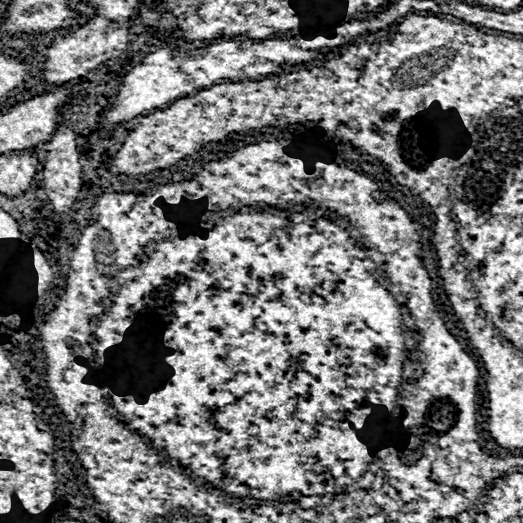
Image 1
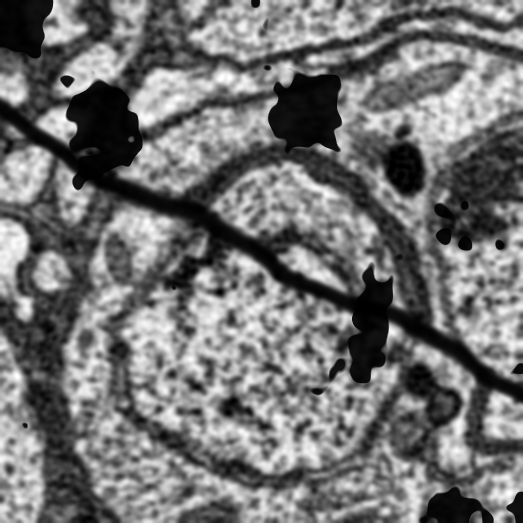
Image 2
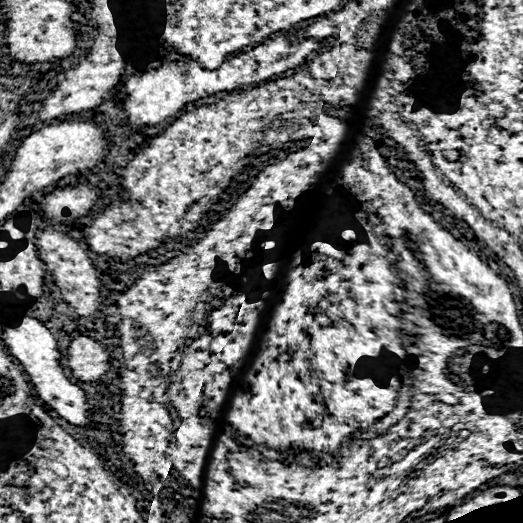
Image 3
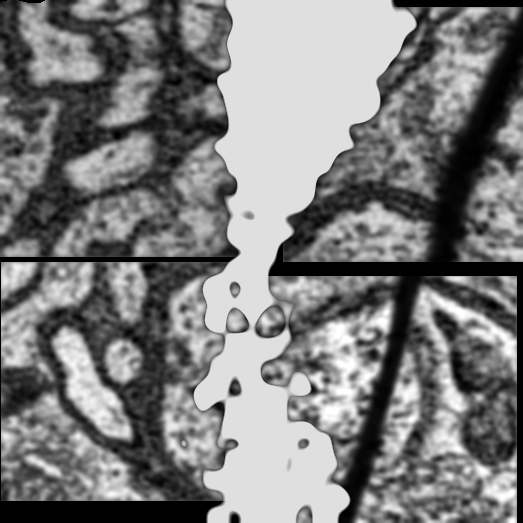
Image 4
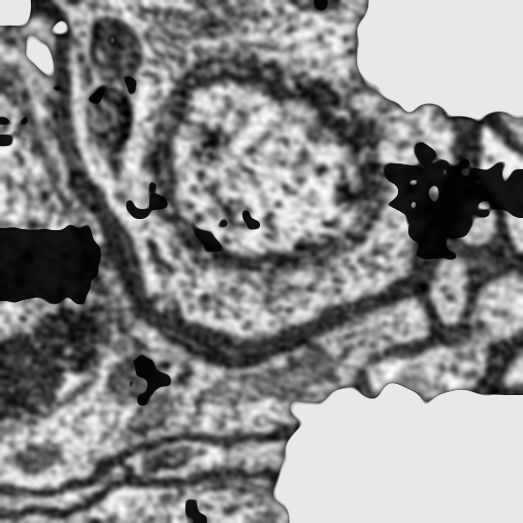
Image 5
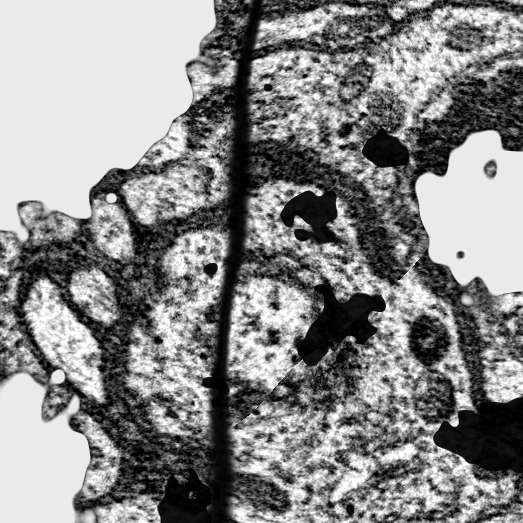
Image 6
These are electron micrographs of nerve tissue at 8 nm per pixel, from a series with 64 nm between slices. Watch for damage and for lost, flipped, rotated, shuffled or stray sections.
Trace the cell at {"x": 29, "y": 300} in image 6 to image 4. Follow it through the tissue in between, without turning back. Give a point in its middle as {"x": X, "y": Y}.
{"x": 96, "y": 402}

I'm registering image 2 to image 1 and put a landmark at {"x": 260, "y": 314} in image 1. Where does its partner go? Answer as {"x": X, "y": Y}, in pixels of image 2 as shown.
{"x": 276, "y": 306}

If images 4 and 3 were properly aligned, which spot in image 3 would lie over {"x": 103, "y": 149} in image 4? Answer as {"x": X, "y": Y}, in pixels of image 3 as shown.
{"x": 74, "y": 127}

